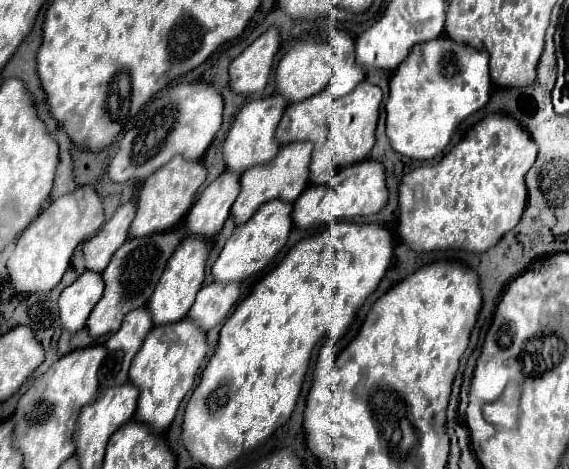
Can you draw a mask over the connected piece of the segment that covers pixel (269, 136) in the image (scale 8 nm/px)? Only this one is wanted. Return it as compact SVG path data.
M272 95L272 97L250 101L248 105L244 105L240 109L240 113L236 115L232 129L228 131L226 141L224 141L224 161L226 161L226 167L230 171L244 173L252 165L268 163L268 161L272 161L272 157L276 157L280 143L276 141L274 133L276 133L278 121L280 121L286 107L288 107L288 101L284 97Z

